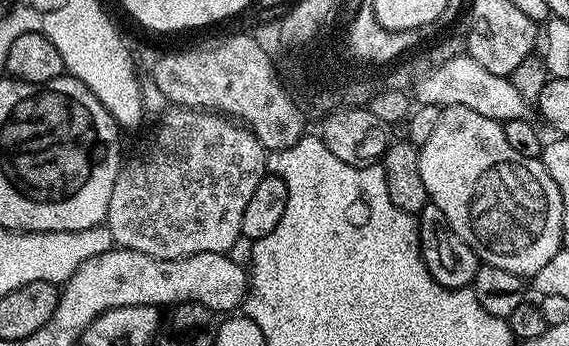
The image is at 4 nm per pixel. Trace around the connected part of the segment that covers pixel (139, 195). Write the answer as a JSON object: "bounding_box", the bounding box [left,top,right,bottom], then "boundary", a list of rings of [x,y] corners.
{"bounding_box":[105,107,267,259],"boundary":[[[169,107],[166,110],[161,117],[161,126],[150,135],[149,142],[130,161],[128,158],[117,173],[117,182],[115,188],[111,190],[111,203],[107,207],[105,216],[113,240],[122,249],[139,251],[155,259],[179,259],[196,253],[228,253],[229,248],[241,235],[243,211],[247,207],[247,202],[251,199],[255,187],[259,187],[259,179],[267,175],[267,150],[261,146],[252,129],[240,123],[234,123],[228,116],[212,111],[194,111],[180,107]]]}

